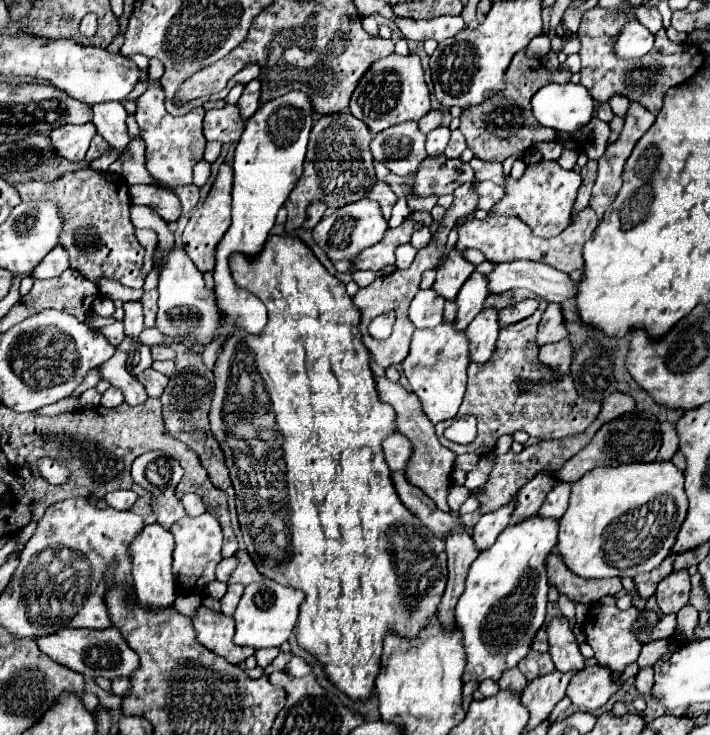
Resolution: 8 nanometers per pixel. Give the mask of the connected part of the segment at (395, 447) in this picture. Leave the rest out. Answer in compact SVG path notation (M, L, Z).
M396 433L390 435L384 441L384 455L386 455L386 463L392 471L404 471L408 465L408 459L412 457L412 443L408 441L408 437Z

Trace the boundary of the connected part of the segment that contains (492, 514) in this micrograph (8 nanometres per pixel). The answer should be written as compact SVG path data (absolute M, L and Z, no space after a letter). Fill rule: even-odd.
M516 495L504 507L496 509L496 511L488 511L480 517L480 521L474 527L474 535L472 535L474 541L476 541L476 547L480 551L490 547L498 539L498 535L504 531L504 527L512 521L512 515L510 515L512 513L512 503L516 503Z

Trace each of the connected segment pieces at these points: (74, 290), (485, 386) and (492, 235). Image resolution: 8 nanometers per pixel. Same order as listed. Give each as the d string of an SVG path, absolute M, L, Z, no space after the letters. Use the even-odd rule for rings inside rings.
M66 269L60 277L54 277L54 279L48 279L48 281L34 279L32 291L14 305L14 325L20 323L20 321L24 321L26 317L30 317L34 313L40 313L42 309L58 309L58 311L74 315L80 321L86 321L88 319L88 311L92 307L92 301L96 297L100 297L98 285L82 279L80 273L74 271L74 269Z
M538 309L528 319L500 329L496 353L492 359L488 363L470 363L468 389L457 417L474 415L478 419L478 435L472 443L458 445L444 438L444 430L452 424L453 419L439 422L434 428L444 447L456 451L456 455L472 451L478 455L490 455L500 435L525 431L536 439L560 439L566 435L582 433L596 419L602 401L580 399L570 375L556 375L550 367L544 367L544 363L538 361L540 349L536 345L536 331L540 319L542 311Z
M584 209L580 211L574 221L556 237L552 239L540 239L534 237L530 227L526 223L522 223L518 217L504 217L504 215L488 215L484 221L480 219L470 219L460 227L460 237L456 247L460 251L474 247L480 249L488 261L492 263L510 263L510 261L518 261L518 259L530 259L530 261L540 261L540 263L548 263L564 273L572 273L576 267L582 269L584 267L584 259L582 259L582 247L584 243L592 237L594 229L598 227L598 217L592 209Z

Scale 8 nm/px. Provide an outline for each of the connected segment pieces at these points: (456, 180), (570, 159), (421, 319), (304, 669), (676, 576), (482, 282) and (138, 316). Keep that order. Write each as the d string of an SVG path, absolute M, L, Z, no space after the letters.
M446 155L426 157L416 173L412 193L420 197L426 195L440 197L446 193L454 193L456 187L468 181L474 181L474 171L460 159L448 159Z
M564 147L564 149L562 149L562 155L560 155L560 159L558 159L558 163L560 163L564 169L572 169L572 167L576 165L576 159L578 159L578 153L576 153L574 149Z
M420 289L410 303L408 317L416 327L434 327L442 323L444 297L436 295L434 289Z
M292 657L286 665L286 673L290 675L308 675L312 671L312 665L302 657Z
M674 571L658 583L658 607L662 613L678 613L690 595L690 575L688 571Z
M474 271L472 277L462 285L456 303L458 303L458 315L456 315L456 327L466 329L470 321L482 311L484 299L490 295L488 291L488 277L484 273Z
M130 301L130 303L124 303L124 333L134 341L138 343L138 337L140 333L144 331L144 321L142 321L142 303L140 301Z

